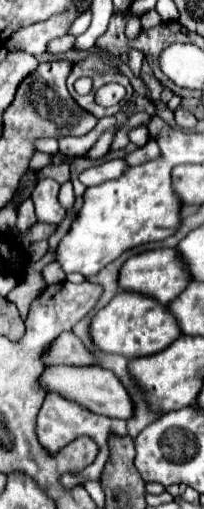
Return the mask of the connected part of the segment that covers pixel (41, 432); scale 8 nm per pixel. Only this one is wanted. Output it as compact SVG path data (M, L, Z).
M48 393L46 399L44 399L44 405L38 413L38 439L40 443L48 449L48 451L58 451L62 449L64 445L68 445L70 441L74 441L76 437L80 435L88 435L96 441L98 445L98 455L96 459L86 467L82 469L80 473L76 475L66 475L66 487L74 487L74 485L80 485L84 479L100 479L100 473L102 473L102 467L108 459L108 437L116 433L116 435L126 435L126 421L120 421L120 419L108 419L108 417L102 417L102 415L96 415L96 413L90 413L88 409L82 409L80 405L56 395L56 393Z

